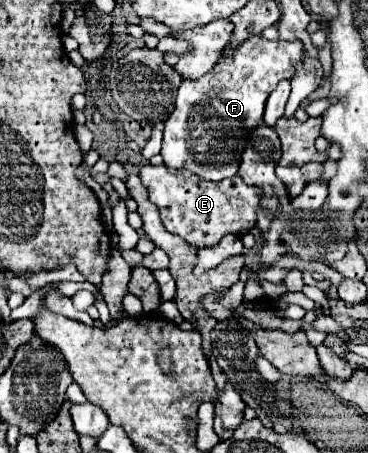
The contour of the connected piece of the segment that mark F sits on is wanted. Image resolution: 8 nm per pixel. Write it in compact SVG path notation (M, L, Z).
M253 36L241 46L235 46L231 54L225 54L205 76L183 80L175 110L163 128L161 156L165 166L189 170L209 182L233 178L239 170L241 152L245 150L251 130L261 124L267 96L281 80L291 80L295 76L295 64L301 60L301 44Z

